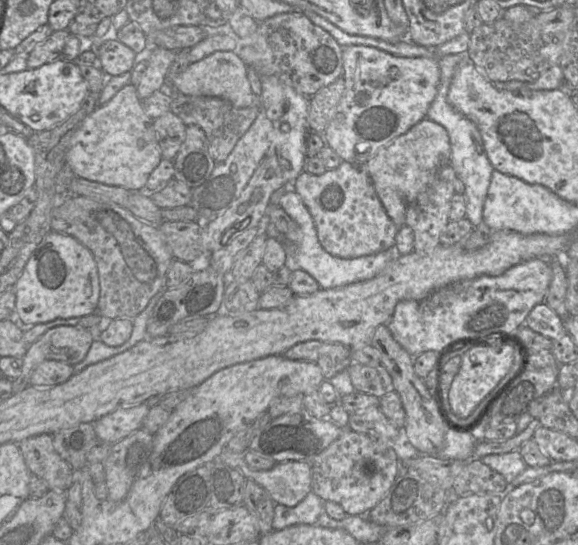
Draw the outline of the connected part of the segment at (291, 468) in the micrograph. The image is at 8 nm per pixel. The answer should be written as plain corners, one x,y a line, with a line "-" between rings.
225,447
215,458
235,470
238,470
246,479
251,479
267,490
275,504
294,507
312,491
311,466
307,462
285,461
277,463
270,470
252,470
245,462
244,455
234,453

